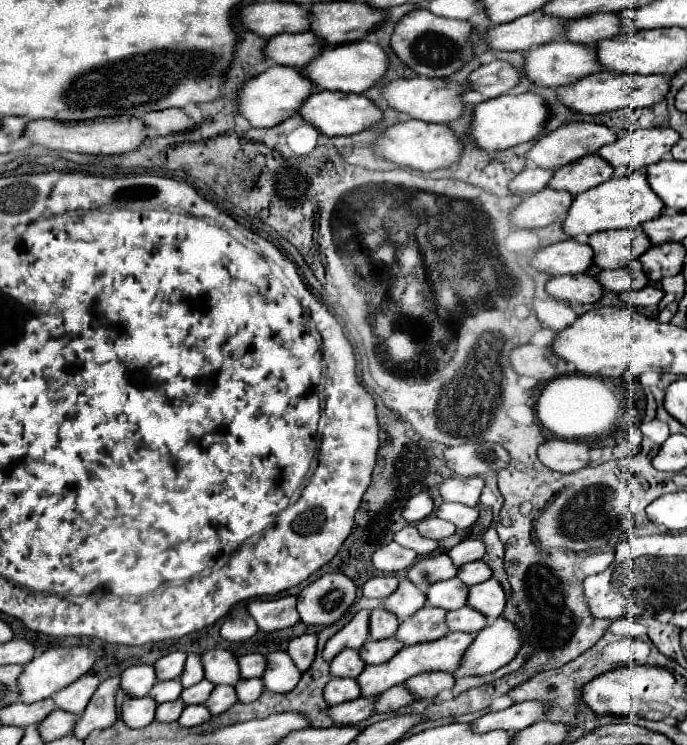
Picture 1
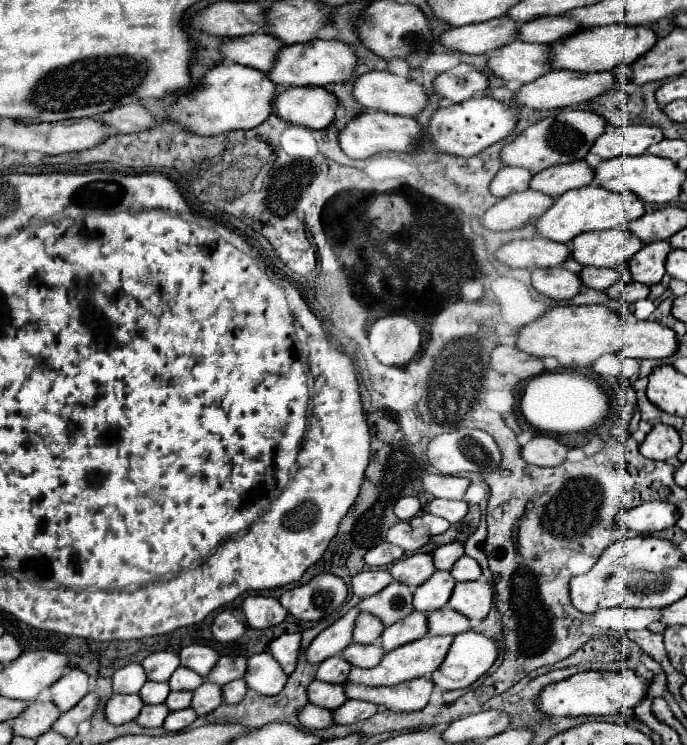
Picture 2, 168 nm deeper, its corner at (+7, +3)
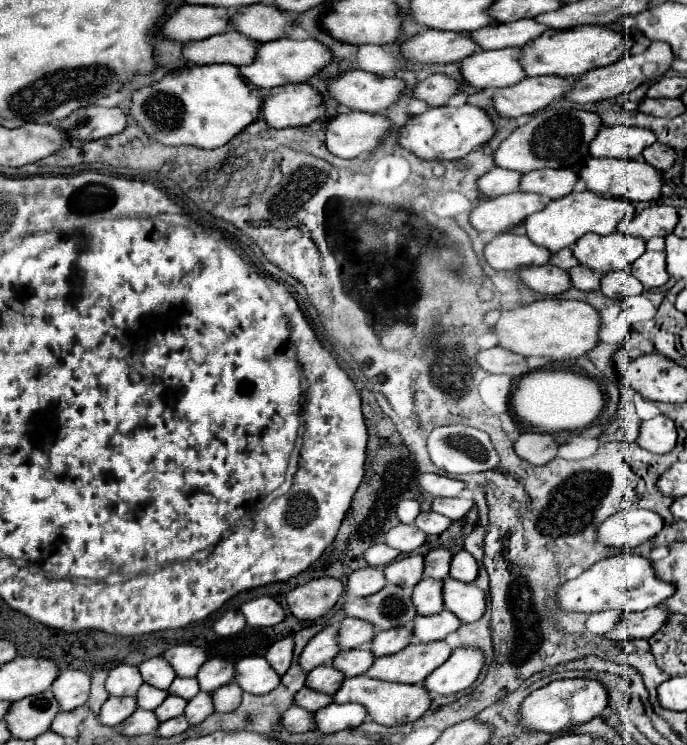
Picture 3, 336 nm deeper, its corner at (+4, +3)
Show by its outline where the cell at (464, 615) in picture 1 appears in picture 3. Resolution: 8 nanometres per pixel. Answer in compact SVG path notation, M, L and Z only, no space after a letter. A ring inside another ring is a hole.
M442 610L434 616L416 616L414 618L414 640L416 642L434 642L444 640L450 632L460 628L460 620L448 610Z

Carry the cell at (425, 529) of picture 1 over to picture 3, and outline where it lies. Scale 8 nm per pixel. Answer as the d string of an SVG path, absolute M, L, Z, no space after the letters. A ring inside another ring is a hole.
M428 510L428 512L420 512L420 514L416 516L414 524L416 524L422 532L426 532L426 534L442 534L444 530L450 528L452 522L450 522L448 518L444 518L444 516L440 516L440 514Z

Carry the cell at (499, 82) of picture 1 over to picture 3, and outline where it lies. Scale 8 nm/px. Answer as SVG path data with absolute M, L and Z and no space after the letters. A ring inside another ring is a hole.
M432 74L414 88L414 98L420 98L430 106L444 106L458 92L460 92L458 80L446 74Z

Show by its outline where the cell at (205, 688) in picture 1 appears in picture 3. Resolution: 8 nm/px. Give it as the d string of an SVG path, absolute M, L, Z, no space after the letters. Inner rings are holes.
M168 696L154 712L156 712L156 716L158 716L158 720L160 722L164 722L164 720L170 720L170 718L176 718L176 716L180 716L180 714L184 714L184 708L186 708L186 704L188 704L188 700L184 700L184 698L180 698L180 696Z

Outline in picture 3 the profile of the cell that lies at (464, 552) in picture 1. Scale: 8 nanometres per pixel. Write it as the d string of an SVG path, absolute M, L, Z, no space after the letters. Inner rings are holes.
M436 548L426 556L426 576L428 578L446 578L450 572L450 562L452 562L452 552L446 548Z

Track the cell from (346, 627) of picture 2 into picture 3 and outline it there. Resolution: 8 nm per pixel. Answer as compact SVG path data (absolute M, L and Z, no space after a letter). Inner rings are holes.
M338 624L326 626L322 632L318 632L300 654L300 666L310 672L316 666L332 664L332 660L338 656L340 644L338 644Z

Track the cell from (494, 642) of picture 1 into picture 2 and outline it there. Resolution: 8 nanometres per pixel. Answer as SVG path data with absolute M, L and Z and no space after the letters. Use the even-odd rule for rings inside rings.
M467 630L455 636L441 668L433 672L431 680L441 690L457 690L471 686L483 676L497 658L497 644L493 638Z

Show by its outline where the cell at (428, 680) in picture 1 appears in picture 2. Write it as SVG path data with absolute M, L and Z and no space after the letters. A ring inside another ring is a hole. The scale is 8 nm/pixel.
M429 678L409 680L393 688L365 688L365 684L345 682L345 696L353 700L369 700L371 704L385 706L391 712L415 712L423 710L433 692Z

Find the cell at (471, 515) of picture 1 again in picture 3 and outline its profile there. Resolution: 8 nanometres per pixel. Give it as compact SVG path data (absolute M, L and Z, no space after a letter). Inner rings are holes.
M434 498L434 502L432 502L432 510L450 520L464 518L472 506L474 506L474 502L464 500L464 498Z

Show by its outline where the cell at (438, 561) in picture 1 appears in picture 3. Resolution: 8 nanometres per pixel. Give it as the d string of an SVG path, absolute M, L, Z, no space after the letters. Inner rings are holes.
M406 556L398 558L384 568L384 576L390 584L414 588L424 578L424 556Z

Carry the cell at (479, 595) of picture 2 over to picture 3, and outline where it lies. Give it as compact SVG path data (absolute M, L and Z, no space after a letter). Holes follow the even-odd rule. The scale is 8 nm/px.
M454 578L444 580L446 608L454 612L464 624L476 622L484 616L486 610L486 592L474 584L464 584Z

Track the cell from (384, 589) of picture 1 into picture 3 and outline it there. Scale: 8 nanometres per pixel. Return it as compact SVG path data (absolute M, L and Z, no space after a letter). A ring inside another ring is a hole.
M362 568L350 574L348 578L348 594L352 596L372 596L386 586L384 572L380 568Z

